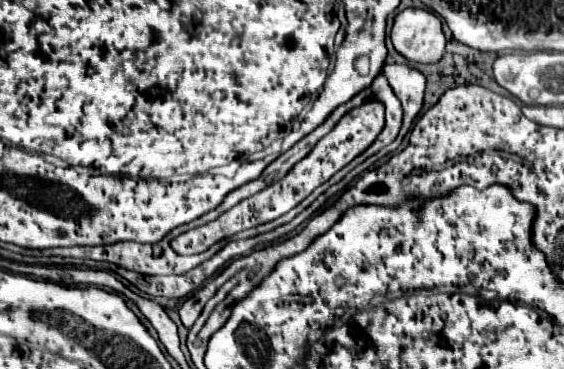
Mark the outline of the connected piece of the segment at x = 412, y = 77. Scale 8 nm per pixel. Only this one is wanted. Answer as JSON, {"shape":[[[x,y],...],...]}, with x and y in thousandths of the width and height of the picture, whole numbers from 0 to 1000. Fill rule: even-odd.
{"shape":[[[681,176],[677,198],[688,209],[691,236],[706,268],[752,268],[755,209],[723,176]]]}

